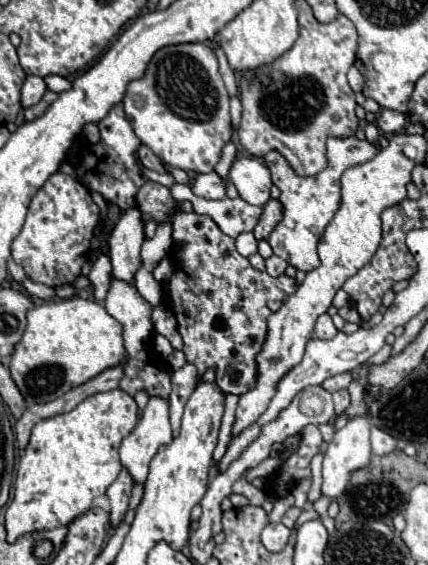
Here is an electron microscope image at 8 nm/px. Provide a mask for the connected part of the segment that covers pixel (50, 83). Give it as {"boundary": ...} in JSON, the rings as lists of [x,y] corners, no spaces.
{"boundary":[[[48,76],[46,78],[46,86],[52,92],[64,92],[64,90],[70,90],[72,88],[72,82],[68,78],[62,78],[62,76]]]}

